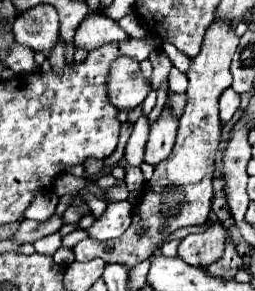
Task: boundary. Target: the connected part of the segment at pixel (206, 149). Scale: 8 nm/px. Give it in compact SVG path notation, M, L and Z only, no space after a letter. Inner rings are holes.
M216 21L208 27L204 35L204 43L200 53L192 59L188 75L188 101L184 113L180 117L180 127L176 135L176 147L172 149L170 157L160 161L154 167L152 179L146 183L144 199L140 199L132 225L124 237L116 241L92 241L84 239L74 247L74 255L78 261L92 261L96 257L104 259L106 263L122 263L126 267L136 267L150 255L160 251L160 243L176 229L186 225L202 225L210 213L210 199L212 199L212 177L214 177L214 161L216 149L220 143L222 123L218 119L218 99L224 89L232 85L230 61L238 47L238 37L234 35L234 25L228 21Z

